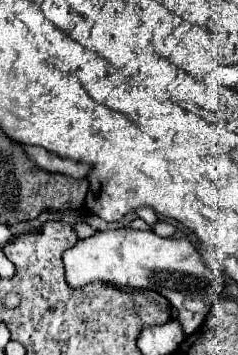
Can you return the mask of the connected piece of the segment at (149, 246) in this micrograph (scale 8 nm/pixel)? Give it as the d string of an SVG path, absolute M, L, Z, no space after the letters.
M104 230L90 238L78 240L70 250L64 252L64 272L66 284L78 290L92 282L114 284L122 288L144 288L162 294L180 314L180 322L186 334L196 332L214 300L222 294L222 280L212 274L196 248L186 238L160 238L152 230Z

